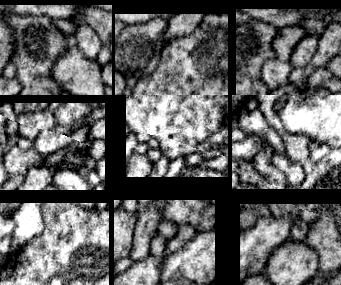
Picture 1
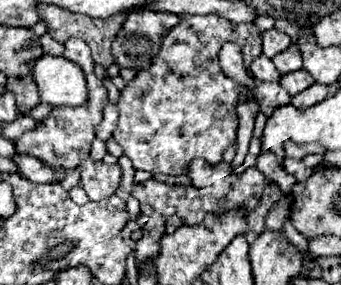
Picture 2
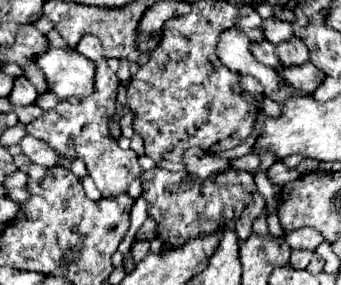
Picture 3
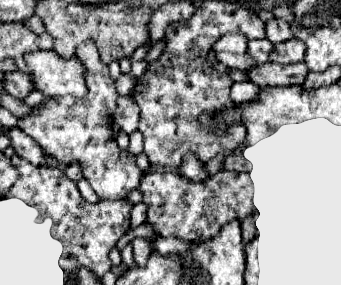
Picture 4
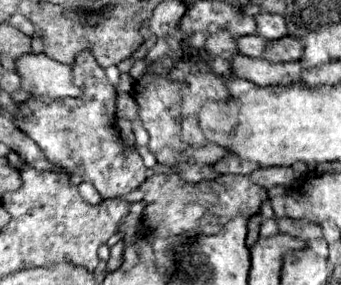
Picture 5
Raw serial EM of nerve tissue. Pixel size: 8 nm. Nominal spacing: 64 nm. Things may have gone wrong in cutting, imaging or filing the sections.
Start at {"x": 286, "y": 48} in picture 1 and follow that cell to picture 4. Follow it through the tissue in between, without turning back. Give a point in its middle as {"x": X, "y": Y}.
{"x": 278, "y": 32}

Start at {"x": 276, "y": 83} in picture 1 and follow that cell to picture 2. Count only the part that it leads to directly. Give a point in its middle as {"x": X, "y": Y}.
{"x": 263, "y": 70}

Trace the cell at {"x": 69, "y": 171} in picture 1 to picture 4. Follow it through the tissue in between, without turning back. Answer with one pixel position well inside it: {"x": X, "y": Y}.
{"x": 26, "y": 148}

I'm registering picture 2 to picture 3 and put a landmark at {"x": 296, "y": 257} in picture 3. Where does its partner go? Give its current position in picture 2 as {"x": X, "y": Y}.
{"x": 314, "y": 260}

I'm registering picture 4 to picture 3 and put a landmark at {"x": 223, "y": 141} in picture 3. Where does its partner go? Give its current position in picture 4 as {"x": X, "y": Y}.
{"x": 223, "y": 142}

